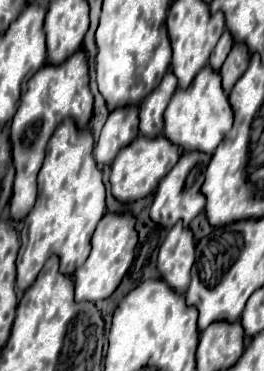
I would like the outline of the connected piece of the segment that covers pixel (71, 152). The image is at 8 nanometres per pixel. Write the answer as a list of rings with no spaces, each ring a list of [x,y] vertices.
[[[66,120],[56,128],[48,144],[44,166],[38,174],[36,206],[24,220],[22,246],[16,260],[16,286],[20,292],[26,292],[34,284],[36,276],[50,256],[58,256],[60,272],[64,272],[66,276],[74,276],[76,268],[80,268],[80,264],[84,264],[84,260],[88,258],[92,232],[106,212],[102,172],[94,162],[92,148],[94,138],[90,136],[90,132],[78,130],[72,120]]]

